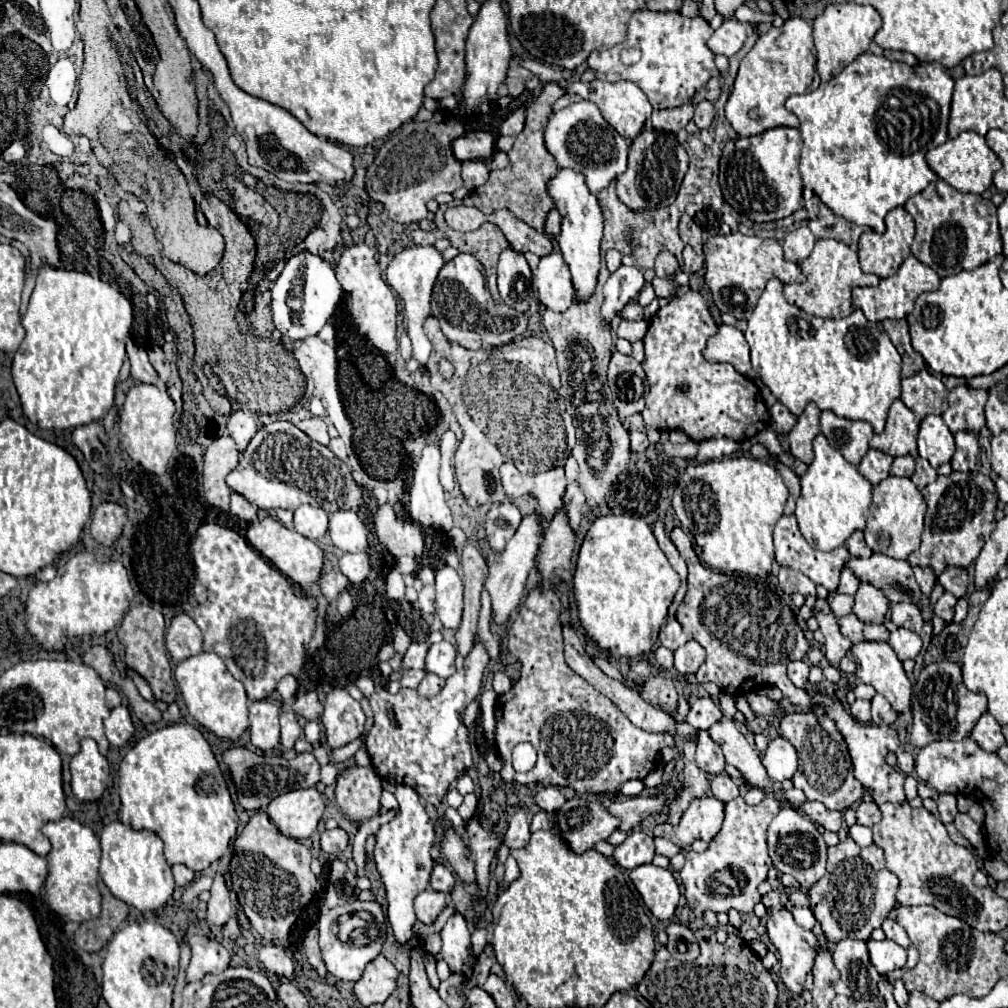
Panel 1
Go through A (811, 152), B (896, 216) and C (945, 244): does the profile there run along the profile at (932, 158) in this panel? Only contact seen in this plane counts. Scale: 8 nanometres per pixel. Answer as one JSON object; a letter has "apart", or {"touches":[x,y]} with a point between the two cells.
{"A":{"touches":[927,161]},"B":"apart","C":{"touches":[959,190]}}

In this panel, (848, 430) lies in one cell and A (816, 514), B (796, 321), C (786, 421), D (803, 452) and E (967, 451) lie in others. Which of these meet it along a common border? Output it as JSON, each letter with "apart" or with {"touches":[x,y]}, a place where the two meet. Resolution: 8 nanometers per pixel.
{"A":{"touches":[838,450]},"B":{"touches":[850,419]},"C":"apart","D":{"touches":[819,421]},"E":"apart"}

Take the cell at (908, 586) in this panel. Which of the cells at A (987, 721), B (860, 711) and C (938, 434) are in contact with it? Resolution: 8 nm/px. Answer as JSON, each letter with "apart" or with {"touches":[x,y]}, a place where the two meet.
{"A":"apart","B":"apart","C":"apart"}

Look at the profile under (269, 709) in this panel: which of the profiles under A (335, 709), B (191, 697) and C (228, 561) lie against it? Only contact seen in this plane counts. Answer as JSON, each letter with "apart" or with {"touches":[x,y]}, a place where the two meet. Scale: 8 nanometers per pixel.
{"A":"apart","B":{"touches":[248,717]},"C":{"touches":[261,699]}}

